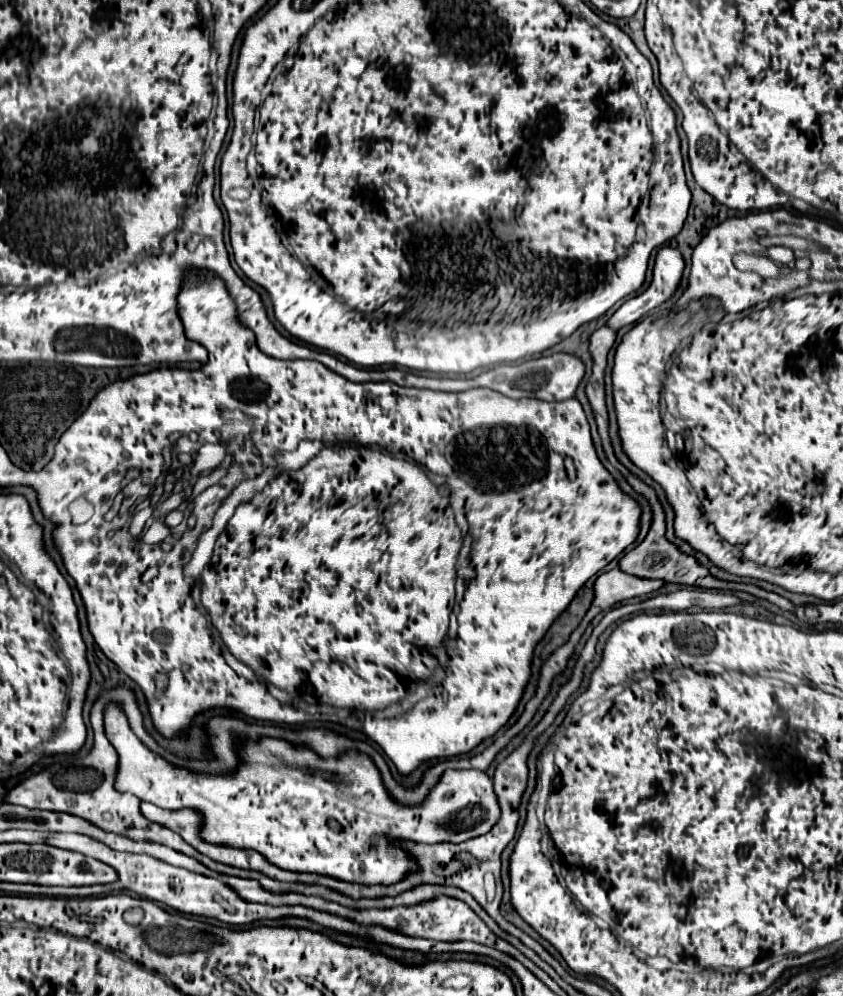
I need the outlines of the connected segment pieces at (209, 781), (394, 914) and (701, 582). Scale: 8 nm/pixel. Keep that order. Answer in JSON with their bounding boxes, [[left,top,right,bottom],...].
[[105,705,501,885],[351,895,537,971],[609,455,797,611]]

